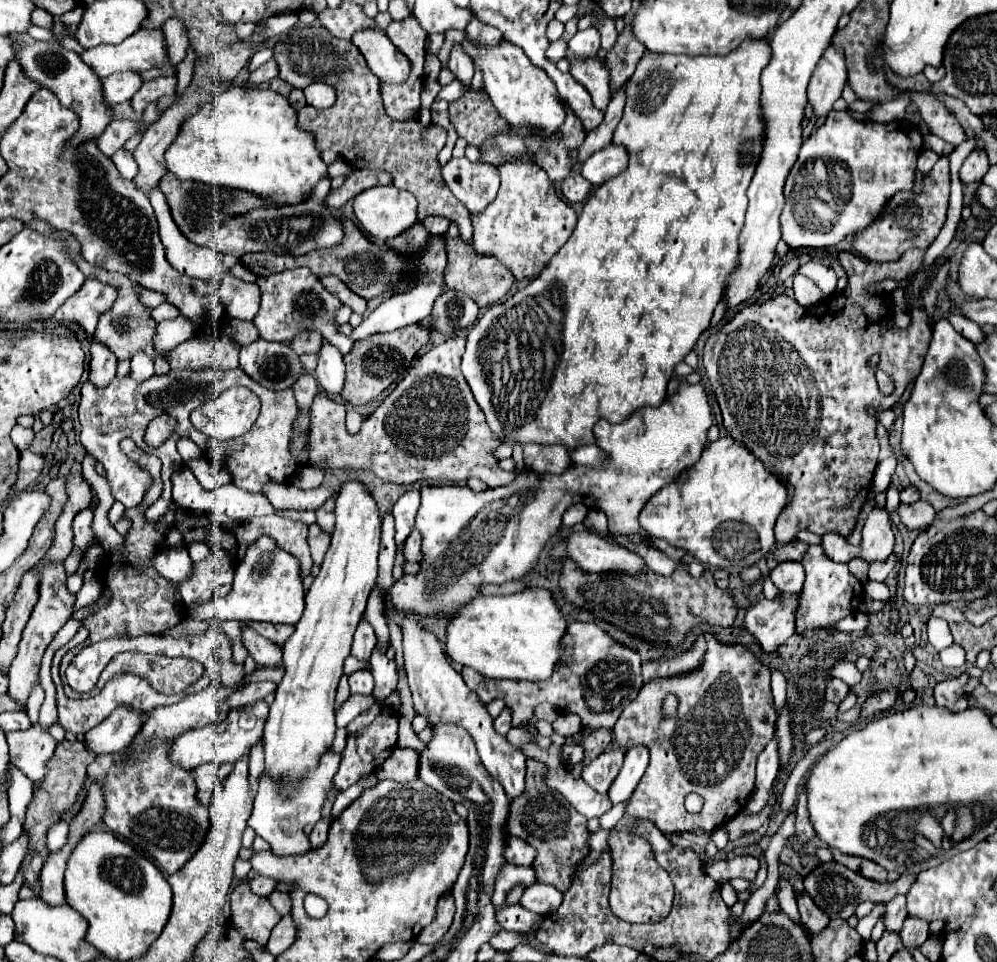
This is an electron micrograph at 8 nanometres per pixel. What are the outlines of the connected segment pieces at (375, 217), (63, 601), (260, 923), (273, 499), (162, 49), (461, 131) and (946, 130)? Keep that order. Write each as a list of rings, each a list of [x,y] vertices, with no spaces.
[[[373,186],[365,192],[361,192],[353,200],[353,210],[355,210],[357,220],[361,222],[361,228],[379,240],[389,240],[419,222],[417,198],[411,192],[395,188],[395,186]]]
[[[63,562],[61,564],[47,564],[45,568],[41,568],[41,584],[39,584],[39,602],[33,608],[33,614],[23,630],[23,638],[19,642],[19,650],[17,656],[13,660],[13,664],[9,666],[9,696],[13,696],[17,702],[25,704],[37,674],[39,674],[39,664],[43,658],[45,648],[49,646],[49,642],[53,640],[53,636],[57,634],[57,630],[73,616],[75,612],[75,594],[71,594],[67,590],[65,584],[65,568]]]
[[[247,882],[241,888],[235,888],[231,894],[231,922],[249,938],[259,944],[269,940],[273,926],[281,920],[281,914],[265,900],[247,888]]]
[[[269,482],[263,488],[263,494],[269,498],[269,502],[273,504],[273,508],[277,512],[279,510],[303,512],[303,510],[315,510],[317,506],[321,506],[335,492],[331,492],[329,488],[323,488],[323,486],[319,486],[315,490],[299,490],[289,482],[283,482],[283,484]]]
[[[141,28],[137,30],[135,34],[131,34],[129,38],[125,38],[121,44],[117,46],[97,46],[97,48],[89,48],[81,54],[83,62],[89,64],[95,74],[99,78],[105,78],[113,72],[141,72],[141,70],[151,70],[151,68],[169,68],[173,66],[169,62],[169,52],[167,52],[167,42],[165,42],[165,36],[163,36],[163,30],[147,30],[147,28]]]
[[[469,92],[449,104],[449,118],[461,138],[471,146],[481,146],[485,140],[509,132],[509,124],[493,108],[491,100],[481,92]]]
[[[909,90],[909,98],[921,110],[921,118],[929,126],[931,134],[943,138],[945,142],[953,146],[959,146],[965,140],[965,132],[959,126],[959,122],[951,116],[951,112],[935,96]]]

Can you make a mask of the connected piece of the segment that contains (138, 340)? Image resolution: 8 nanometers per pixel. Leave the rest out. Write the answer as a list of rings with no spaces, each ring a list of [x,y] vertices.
[[[109,272],[109,282],[115,284],[119,288],[119,298],[115,300],[113,308],[109,312],[105,312],[95,328],[93,334],[93,342],[105,344],[115,356],[117,362],[121,360],[131,360],[135,352],[145,352],[149,358],[157,360],[157,350],[153,348],[153,336],[155,336],[155,328],[157,322],[151,318],[151,308],[141,304],[141,284],[133,284],[133,280],[129,280],[125,274],[117,274],[117,272]]]

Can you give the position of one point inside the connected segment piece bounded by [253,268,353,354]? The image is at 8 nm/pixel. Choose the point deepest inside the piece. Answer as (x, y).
(298, 287)

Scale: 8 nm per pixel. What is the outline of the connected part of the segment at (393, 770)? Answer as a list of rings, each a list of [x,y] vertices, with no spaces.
[[[395,748],[391,756],[377,768],[377,778],[393,780],[393,782],[409,782],[417,780],[417,768],[419,768],[419,752],[413,748]]]

